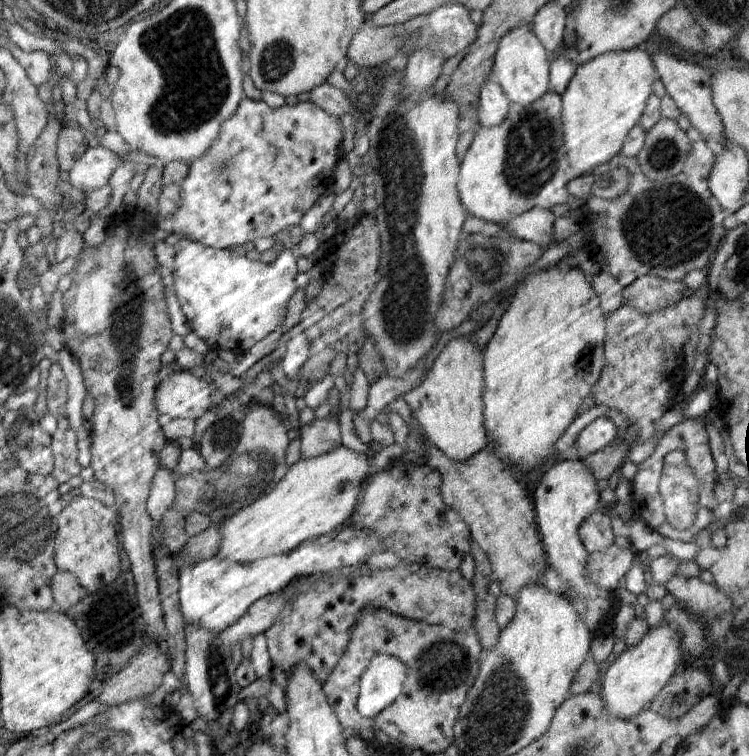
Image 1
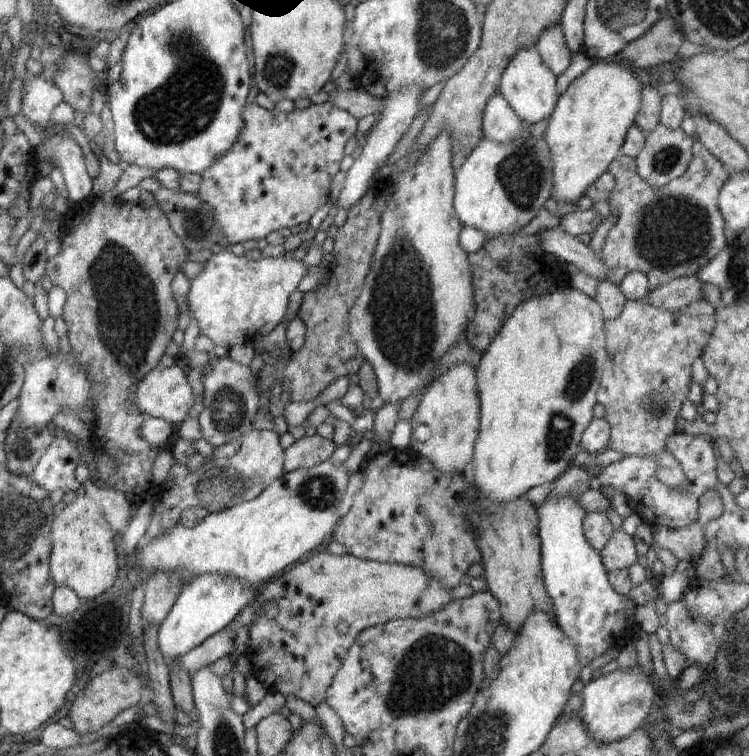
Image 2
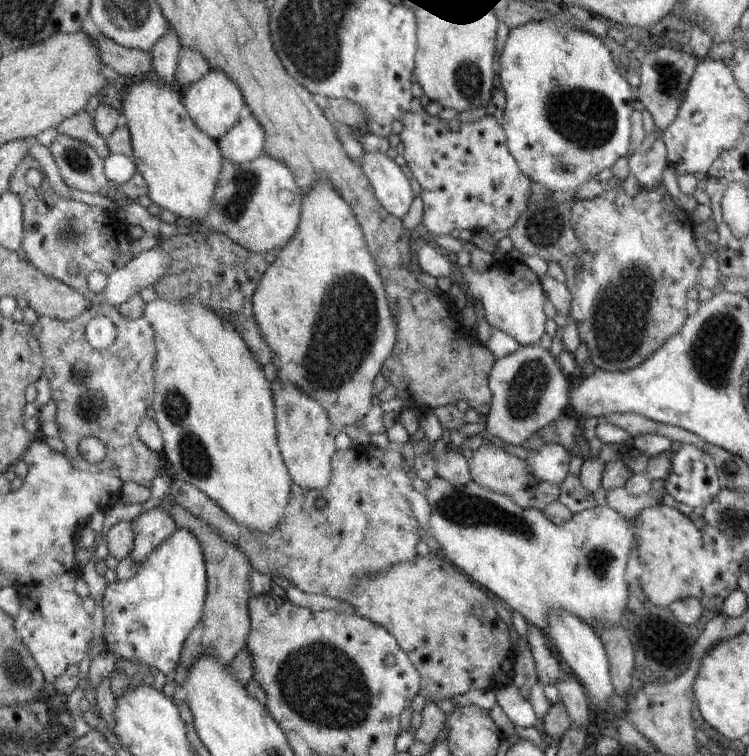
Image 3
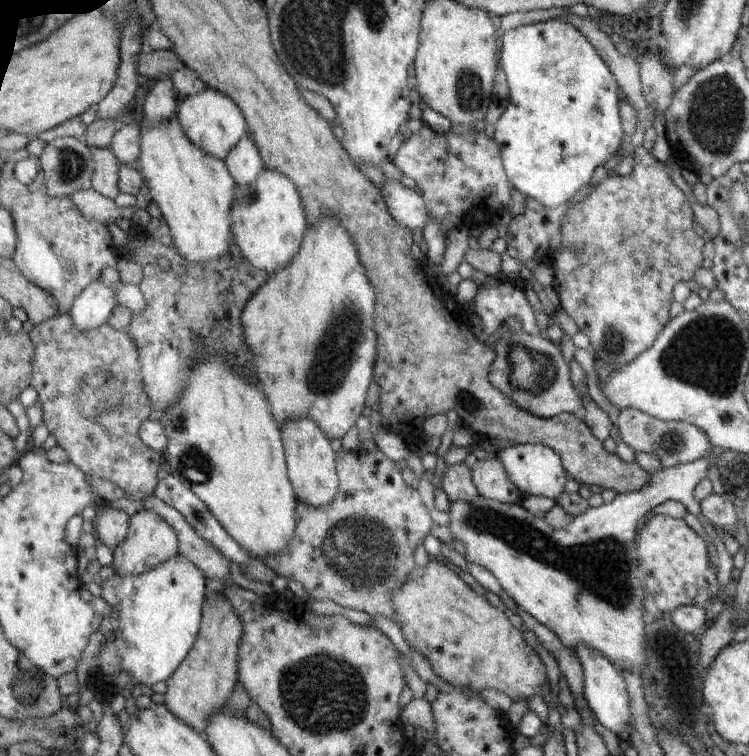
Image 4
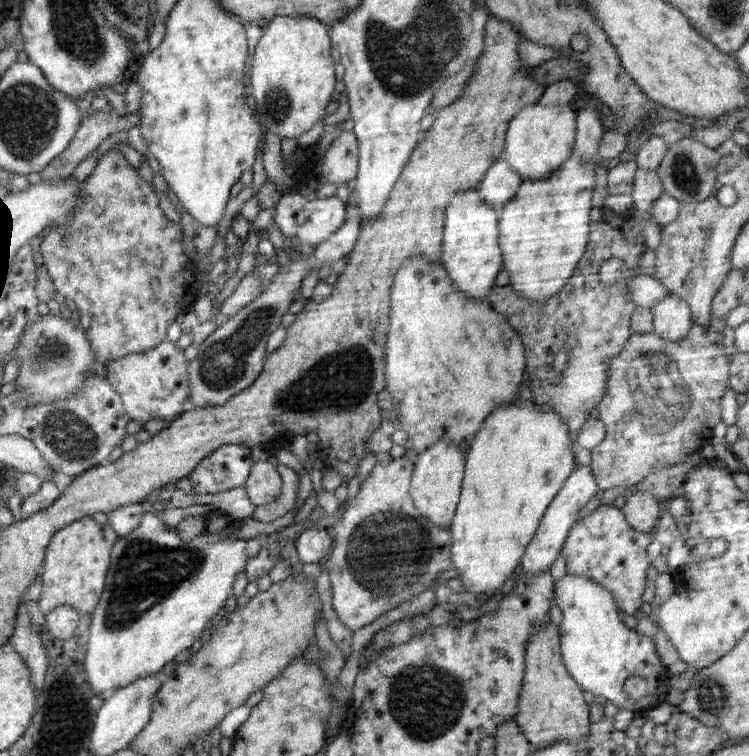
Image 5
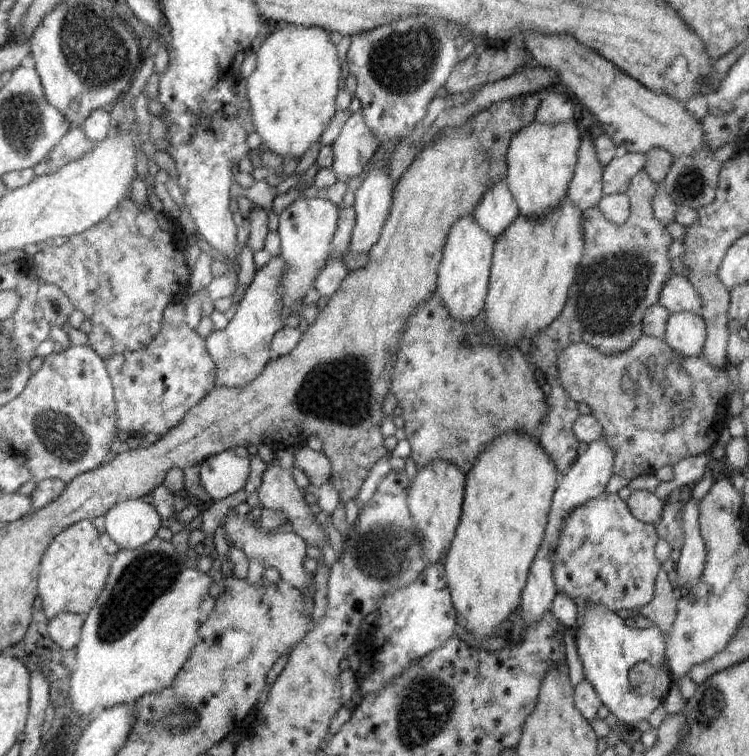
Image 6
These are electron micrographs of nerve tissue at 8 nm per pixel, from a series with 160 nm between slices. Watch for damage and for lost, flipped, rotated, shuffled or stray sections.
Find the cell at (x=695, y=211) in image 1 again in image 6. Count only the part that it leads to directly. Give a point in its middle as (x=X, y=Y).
(x=748, y=188)

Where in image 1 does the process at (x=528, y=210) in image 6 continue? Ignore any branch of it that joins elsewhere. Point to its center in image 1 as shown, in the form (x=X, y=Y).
(x=522, y=67)

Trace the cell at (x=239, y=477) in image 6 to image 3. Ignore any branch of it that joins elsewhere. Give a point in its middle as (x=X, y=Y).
(x=551, y=464)

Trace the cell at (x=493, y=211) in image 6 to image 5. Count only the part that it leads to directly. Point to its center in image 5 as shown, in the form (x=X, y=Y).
(x=501, y=182)

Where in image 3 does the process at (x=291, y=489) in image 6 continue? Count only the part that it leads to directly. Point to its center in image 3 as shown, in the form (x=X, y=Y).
(x=493, y=470)

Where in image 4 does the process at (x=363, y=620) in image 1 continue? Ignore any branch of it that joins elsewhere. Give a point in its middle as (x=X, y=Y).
(x=331, y=688)

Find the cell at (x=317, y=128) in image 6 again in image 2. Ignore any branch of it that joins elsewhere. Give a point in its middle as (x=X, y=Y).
(x=298, y=26)

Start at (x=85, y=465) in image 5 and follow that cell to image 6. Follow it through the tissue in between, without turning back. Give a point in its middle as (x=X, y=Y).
(x=63, y=425)

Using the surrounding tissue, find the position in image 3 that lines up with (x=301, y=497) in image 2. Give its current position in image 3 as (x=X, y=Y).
(x=447, y=497)

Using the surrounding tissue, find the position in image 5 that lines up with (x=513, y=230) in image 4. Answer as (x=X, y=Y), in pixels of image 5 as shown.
(x=235, y=230)

